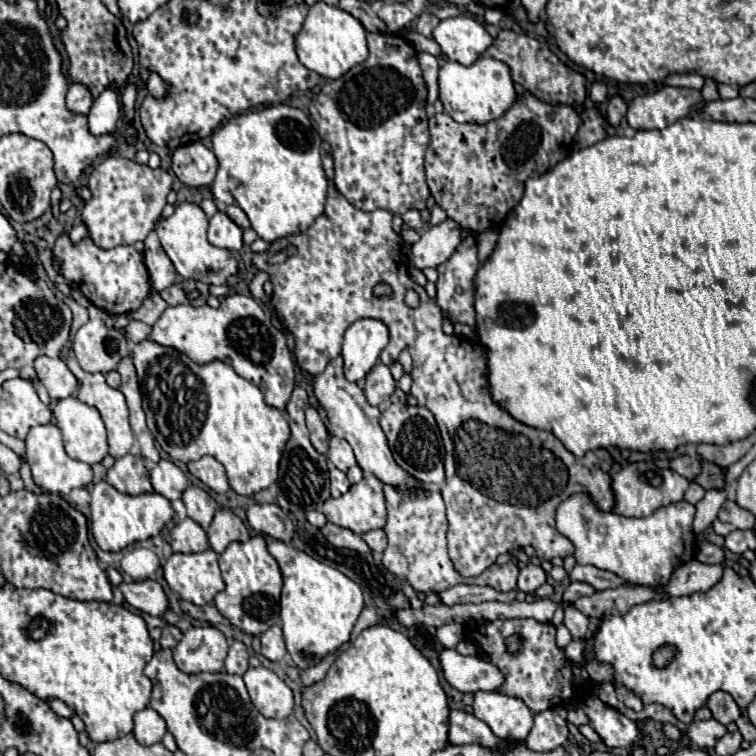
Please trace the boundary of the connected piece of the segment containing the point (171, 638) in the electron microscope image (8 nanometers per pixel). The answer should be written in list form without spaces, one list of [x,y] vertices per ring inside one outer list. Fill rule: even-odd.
[[[166,625],[166,627],[162,629],[160,645],[162,645],[162,647],[170,647],[170,649],[174,649],[176,643],[178,643],[180,639],[182,639],[182,631],[180,631],[178,627],[174,627],[174,625]]]

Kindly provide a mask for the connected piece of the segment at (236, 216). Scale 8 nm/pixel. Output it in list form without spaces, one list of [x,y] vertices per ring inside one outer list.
[[[226,205],[226,207],[222,207],[222,209],[230,215],[230,219],[232,219],[238,227],[242,227],[242,229],[248,229],[248,227],[250,227],[250,221],[248,221],[246,213],[244,213],[240,207],[236,207],[236,205]]]

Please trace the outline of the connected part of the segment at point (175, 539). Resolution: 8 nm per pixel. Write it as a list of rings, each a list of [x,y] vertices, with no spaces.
[[[190,517],[174,525],[170,533],[170,545],[174,553],[200,553],[210,547],[206,531]]]

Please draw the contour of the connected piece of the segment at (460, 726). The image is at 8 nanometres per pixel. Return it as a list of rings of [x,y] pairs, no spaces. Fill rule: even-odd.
[[[452,709],[450,711],[450,731],[448,731],[448,743],[452,745],[468,745],[468,743],[480,743],[484,747],[496,749],[502,747],[504,741],[498,739],[486,723],[476,719],[472,713]]]

